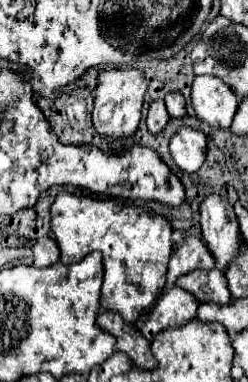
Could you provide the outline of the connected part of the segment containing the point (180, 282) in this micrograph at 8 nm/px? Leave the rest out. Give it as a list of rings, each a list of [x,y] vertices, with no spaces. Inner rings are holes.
[[[194,270],[190,274],[184,274],[176,280],[176,286],[188,290],[200,304],[204,302],[216,302],[216,304],[228,304],[232,302],[232,296],[228,292],[226,276],[218,270],[202,272]]]

